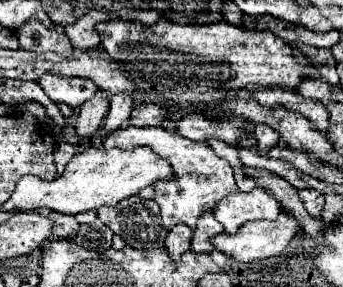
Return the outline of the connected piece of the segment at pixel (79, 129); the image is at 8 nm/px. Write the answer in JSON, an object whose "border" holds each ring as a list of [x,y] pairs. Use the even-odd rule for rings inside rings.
{"border":[[[98,90],[94,98],[82,104],[74,122],[78,138],[90,138],[102,126],[104,116],[108,114],[108,106],[110,106],[110,94],[104,94],[104,90]]]}

